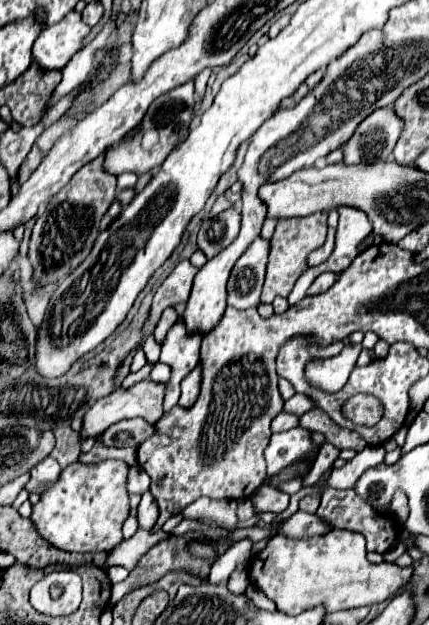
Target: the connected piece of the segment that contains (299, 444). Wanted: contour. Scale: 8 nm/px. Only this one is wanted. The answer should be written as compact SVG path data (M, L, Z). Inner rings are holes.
M297 426L287 432L277 432L271 436L271 442L265 450L267 474L275 476L297 462L307 462L307 470L301 470L301 476L305 476L311 470L317 452L319 448L313 444L309 430Z

